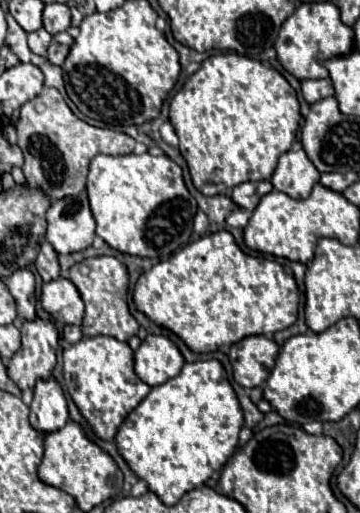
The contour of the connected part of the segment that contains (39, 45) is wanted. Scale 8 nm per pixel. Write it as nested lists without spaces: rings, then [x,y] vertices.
[[[44,27],[38,29],[38,31],[32,31],[32,33],[28,35],[28,47],[30,47],[32,53],[36,53],[36,55],[46,55],[46,49],[48,49],[50,41],[52,41],[52,35],[50,35]]]

